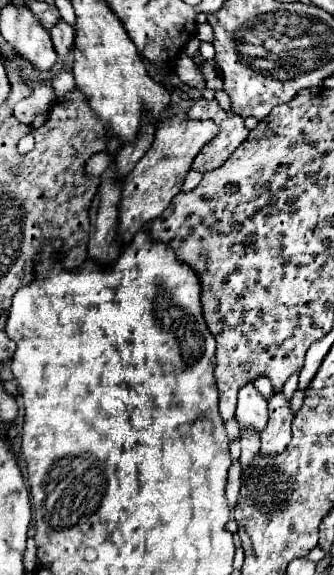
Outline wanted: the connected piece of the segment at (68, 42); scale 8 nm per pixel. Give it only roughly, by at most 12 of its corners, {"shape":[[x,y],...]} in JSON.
{"shape":[[62,19],[50,29],[54,49],[64,59],[74,45],[74,29]]}

